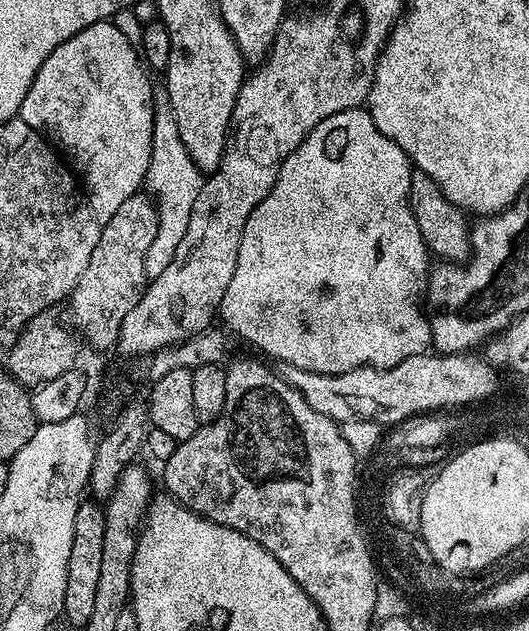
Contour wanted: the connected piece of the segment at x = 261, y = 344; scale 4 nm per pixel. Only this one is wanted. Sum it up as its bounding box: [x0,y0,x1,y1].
[220,108,432,373]

